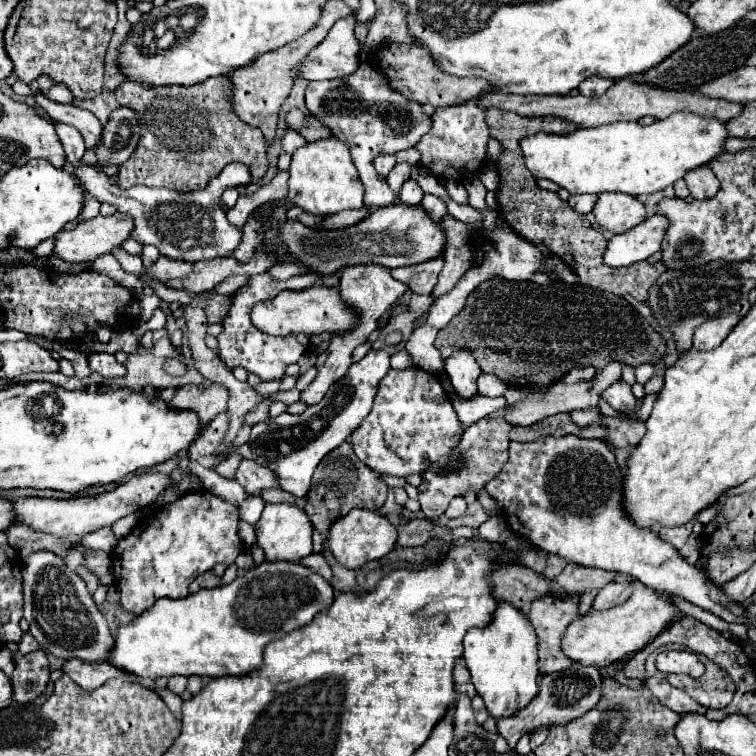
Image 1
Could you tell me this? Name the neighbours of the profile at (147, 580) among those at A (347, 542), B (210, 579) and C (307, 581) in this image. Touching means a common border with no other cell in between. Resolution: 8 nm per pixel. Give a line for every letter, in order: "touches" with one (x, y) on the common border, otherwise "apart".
A: apart
B: touches (195, 578)
C: touches (161, 599)

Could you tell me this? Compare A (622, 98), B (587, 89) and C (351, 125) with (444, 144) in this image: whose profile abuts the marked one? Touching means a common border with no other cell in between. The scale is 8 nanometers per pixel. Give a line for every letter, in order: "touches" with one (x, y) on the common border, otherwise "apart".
A: touches (478, 105)
B: apart
C: touches (429, 129)

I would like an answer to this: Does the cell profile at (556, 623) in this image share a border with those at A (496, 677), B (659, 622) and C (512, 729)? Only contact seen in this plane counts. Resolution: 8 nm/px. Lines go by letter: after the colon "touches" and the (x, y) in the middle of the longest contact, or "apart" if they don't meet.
A: touches (536, 641)
B: touches (560, 641)
C: touches (557, 670)

